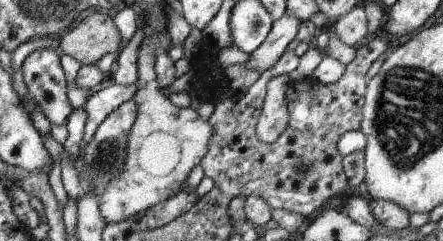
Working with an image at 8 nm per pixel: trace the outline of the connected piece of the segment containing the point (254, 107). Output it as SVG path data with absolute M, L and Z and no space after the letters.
M383 32L369 37L357 49L357 56L346 67L346 72L334 84L323 85L314 78L291 82L286 89L289 121L286 130L273 143L260 142L256 128L263 109L268 81L288 73L296 66L299 57L290 46L278 62L266 69L236 103L231 100L218 104L208 121L213 133L208 152L201 160L205 176L210 176L215 186L231 198L251 195L261 196L272 209L286 209L312 216L330 198L350 190L343 158L337 148L340 137L348 131L358 131L363 117L367 83L366 72L372 63L390 50L391 42Z

